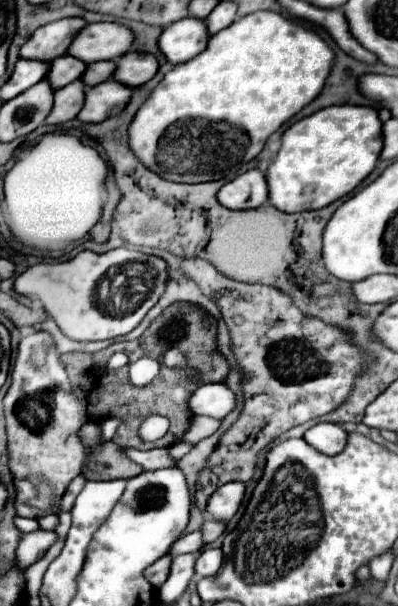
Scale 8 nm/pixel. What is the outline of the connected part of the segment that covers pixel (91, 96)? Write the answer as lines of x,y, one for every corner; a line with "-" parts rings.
115,79
103,81
101,85
87,89
85,105
79,111
77,119
81,123
101,123
101,121
117,115
127,105
131,93
133,93
131,87
121,85

